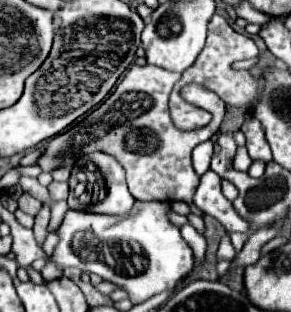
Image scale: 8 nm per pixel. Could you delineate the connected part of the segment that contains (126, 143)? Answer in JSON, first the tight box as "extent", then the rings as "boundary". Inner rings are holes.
{"extent":[37,65,226,203],"boundary":[[[131,65],[119,79],[117,87],[93,113],[71,125],[67,131],[53,137],[37,165],[43,171],[51,171],[59,165],[73,167],[83,145],[93,145],[93,151],[105,151],[119,159],[127,171],[129,191],[139,201],[185,201],[193,203],[199,177],[191,165],[191,151],[201,141],[213,137],[226,114],[226,104],[215,93],[203,89],[201,85],[187,85],[183,97],[212,114],[211,123],[199,131],[179,131],[167,109],[169,93],[173,85],[181,79],[179,73],[165,71],[153,65]],[[123,121],[123,125],[119,123]]]}

